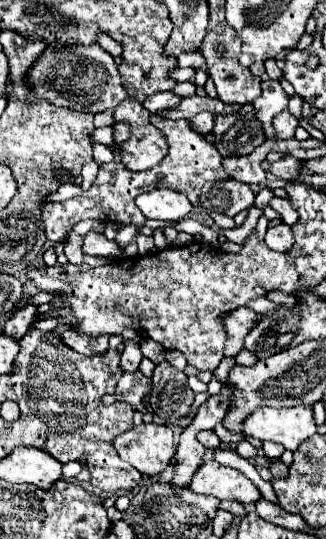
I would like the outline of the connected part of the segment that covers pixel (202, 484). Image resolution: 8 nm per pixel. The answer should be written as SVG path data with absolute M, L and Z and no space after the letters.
M205 461L191 477L187 489L217 499L235 499L243 505L261 499L259 489L243 473L231 467L223 467L217 461Z

